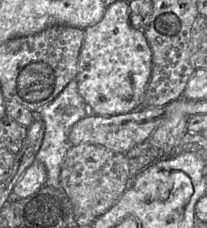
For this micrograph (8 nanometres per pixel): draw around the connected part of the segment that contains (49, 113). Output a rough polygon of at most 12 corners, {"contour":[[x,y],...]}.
{"contour":[[76,79],[37,111],[45,125],[35,160],[45,185],[61,189],[60,173],[74,124],[89,114]]}

